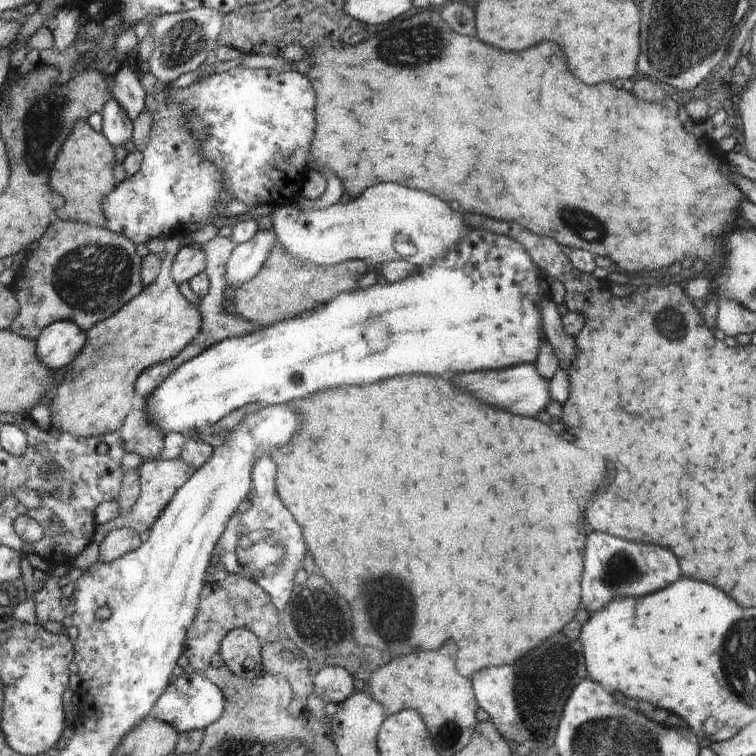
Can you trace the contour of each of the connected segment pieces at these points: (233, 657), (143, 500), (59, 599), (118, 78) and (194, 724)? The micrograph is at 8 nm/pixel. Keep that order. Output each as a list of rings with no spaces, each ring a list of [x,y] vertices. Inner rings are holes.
[[[247,628],[229,631],[221,641],[220,656],[240,678],[253,679],[264,673],[264,664],[260,664],[260,640]]]
[[[180,457],[172,460],[164,459],[146,459],[139,466],[139,484],[140,498],[136,500],[136,504],[132,506],[132,510],[128,514],[118,515],[118,518],[106,524],[106,526],[97,527],[95,541],[101,545],[108,535],[120,526],[134,529],[138,534],[146,530],[150,530],[157,522],[157,518],[161,516],[168,504],[176,496],[177,490],[184,486],[189,478],[193,476],[194,468],[188,466],[186,462],[182,462]]]
[[[56,577],[50,580],[35,594],[37,614],[40,625],[46,622],[62,622],[66,618],[66,600],[62,596],[62,587]]]
[[[122,60],[121,67],[115,76],[115,98],[118,98],[118,104],[124,108],[124,112],[128,114],[130,120],[134,120],[138,114],[144,111],[146,93],[140,77],[125,61]]]
[[[184,672],[174,678],[174,682],[170,682],[169,685],[170,690],[166,690],[166,694],[161,694],[162,702],[158,702],[158,706],[153,706],[154,714],[149,716],[170,723],[170,726],[174,726],[179,734],[189,730],[204,730],[222,716],[226,701],[220,688],[212,684],[210,679],[206,680],[198,676],[198,672],[190,674]]]

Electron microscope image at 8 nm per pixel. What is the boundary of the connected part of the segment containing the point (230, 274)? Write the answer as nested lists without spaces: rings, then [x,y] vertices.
[[[272,230],[256,233],[248,242],[237,244],[226,262],[226,282],[239,287],[260,273],[269,260],[269,254],[277,244],[277,236]]]

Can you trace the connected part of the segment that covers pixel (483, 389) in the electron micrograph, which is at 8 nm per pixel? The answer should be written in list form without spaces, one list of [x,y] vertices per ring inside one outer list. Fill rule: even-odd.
[[[520,364],[510,366],[510,368],[494,370],[494,372],[470,372],[470,374],[456,374],[454,378],[456,388],[462,392],[470,392],[474,398],[496,406],[510,410],[512,414],[522,414],[522,416],[534,416],[550,400],[550,382],[538,374],[536,364]]]

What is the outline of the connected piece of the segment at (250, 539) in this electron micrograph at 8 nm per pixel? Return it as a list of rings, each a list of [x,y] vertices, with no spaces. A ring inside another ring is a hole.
[[[269,452],[262,454],[258,458],[257,464],[253,469],[253,485],[254,498],[251,501],[251,507],[242,514],[235,513],[232,516],[228,528],[224,532],[224,536],[217,544],[218,560],[226,572],[236,572],[240,576],[246,574],[254,574],[256,570],[266,570],[272,572],[272,568],[278,568],[272,576],[272,584],[266,586],[266,590],[270,590],[270,598],[273,598],[274,606],[278,610],[286,608],[286,604],[292,600],[292,584],[282,586],[282,582],[292,582],[294,572],[302,566],[304,554],[306,554],[306,546],[302,540],[301,526],[298,526],[297,519],[292,516],[292,513],[284,506],[276,492],[276,485],[274,484],[274,476],[276,476],[276,465],[269,457]],[[243,565],[253,568],[253,570],[244,570]]]

